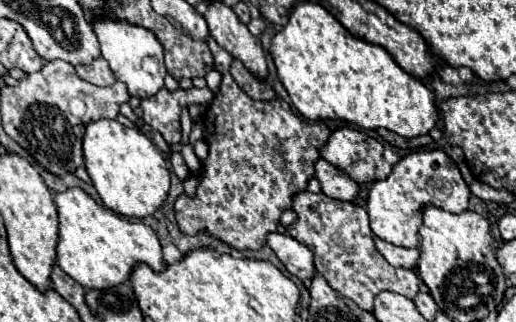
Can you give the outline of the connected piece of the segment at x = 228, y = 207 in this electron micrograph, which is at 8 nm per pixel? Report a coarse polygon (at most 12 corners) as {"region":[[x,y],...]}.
{"region":[[232,56],[184,234],[260,250],[330,138],[280,98],[252,100]]}

